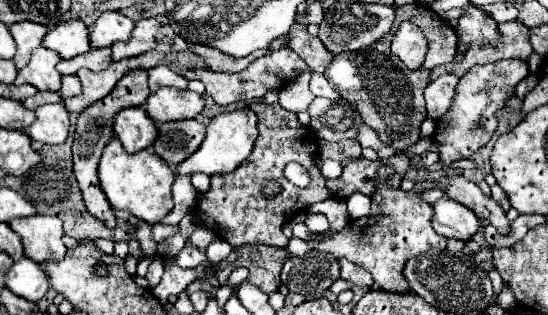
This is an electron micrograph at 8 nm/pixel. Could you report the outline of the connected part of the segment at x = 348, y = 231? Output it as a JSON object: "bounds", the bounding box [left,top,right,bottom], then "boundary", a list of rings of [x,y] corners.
{"bounds":[306,165,446,294],"boundary":[[[390,165],[380,167],[376,174],[376,190],[372,194],[372,208],[370,208],[370,216],[366,218],[358,218],[352,220],[350,226],[342,228],[340,232],[328,230],[330,238],[326,240],[326,232],[322,234],[324,240],[320,240],[320,234],[310,234],[306,244],[314,250],[332,254],[336,260],[346,258],[350,262],[354,262],[356,266],[368,270],[372,274],[372,278],[376,280],[376,284],[380,286],[380,290],[386,292],[394,292],[394,294],[406,294],[410,290],[406,278],[402,276],[404,264],[408,262],[408,258],[418,256],[430,248],[446,248],[446,238],[436,234],[430,226],[432,220],[432,204],[424,202],[420,198],[418,192],[410,190],[396,190],[390,188],[387,184],[394,168]]]}

